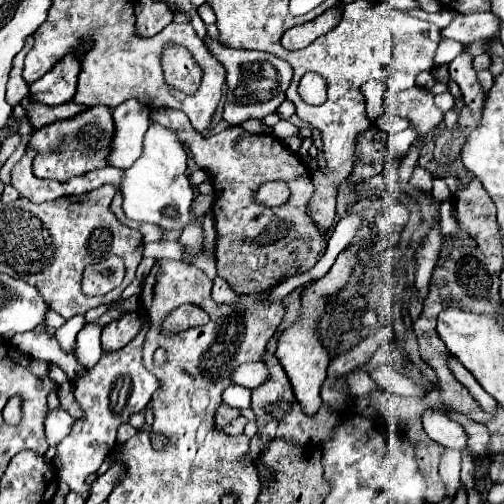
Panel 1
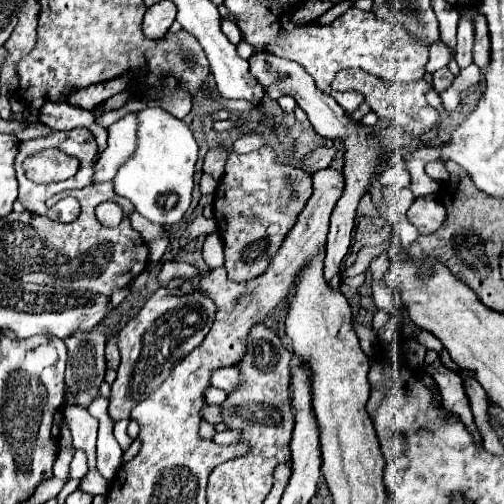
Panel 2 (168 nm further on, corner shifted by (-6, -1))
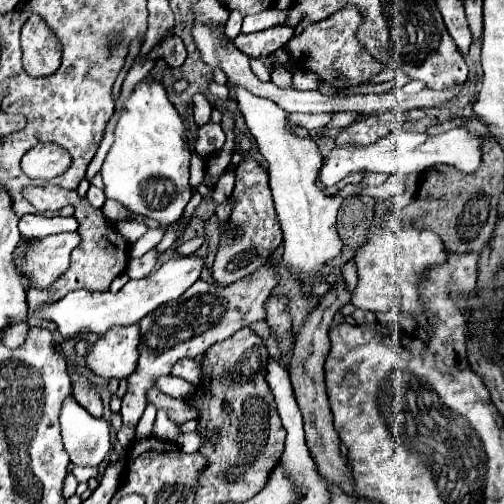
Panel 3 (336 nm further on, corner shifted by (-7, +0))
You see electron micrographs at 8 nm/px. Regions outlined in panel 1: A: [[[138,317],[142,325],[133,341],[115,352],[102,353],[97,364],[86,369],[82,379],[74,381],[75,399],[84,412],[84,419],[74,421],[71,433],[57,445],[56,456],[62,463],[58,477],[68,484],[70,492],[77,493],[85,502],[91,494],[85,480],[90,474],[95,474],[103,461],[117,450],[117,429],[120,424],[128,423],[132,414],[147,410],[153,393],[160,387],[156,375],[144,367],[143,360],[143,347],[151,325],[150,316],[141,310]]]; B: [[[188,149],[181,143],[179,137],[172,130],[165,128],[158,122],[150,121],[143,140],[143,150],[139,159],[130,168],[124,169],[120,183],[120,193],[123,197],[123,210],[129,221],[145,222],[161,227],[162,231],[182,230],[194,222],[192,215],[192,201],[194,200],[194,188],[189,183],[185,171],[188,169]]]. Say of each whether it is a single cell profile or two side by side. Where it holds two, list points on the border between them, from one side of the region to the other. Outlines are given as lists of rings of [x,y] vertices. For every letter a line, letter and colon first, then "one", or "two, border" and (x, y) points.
A: one
B: one

